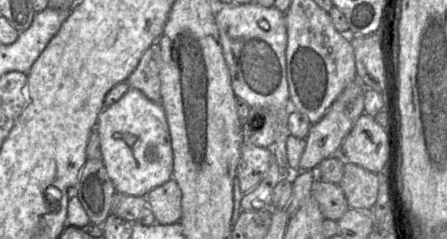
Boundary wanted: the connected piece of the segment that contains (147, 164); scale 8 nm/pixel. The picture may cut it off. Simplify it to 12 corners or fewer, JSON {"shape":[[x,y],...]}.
{"shape":[[129,87],[96,128],[117,193],[172,178],[165,111]]}

